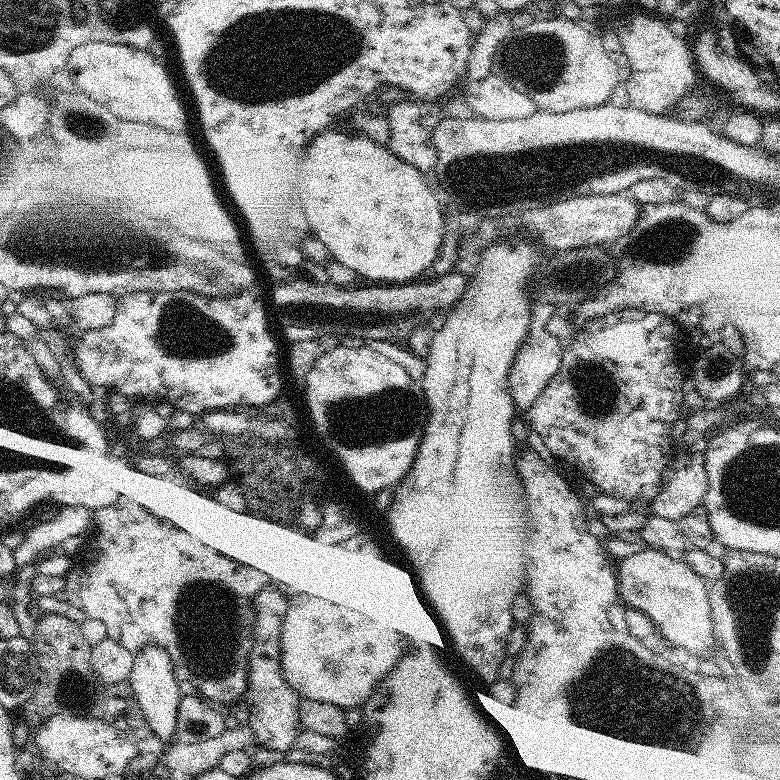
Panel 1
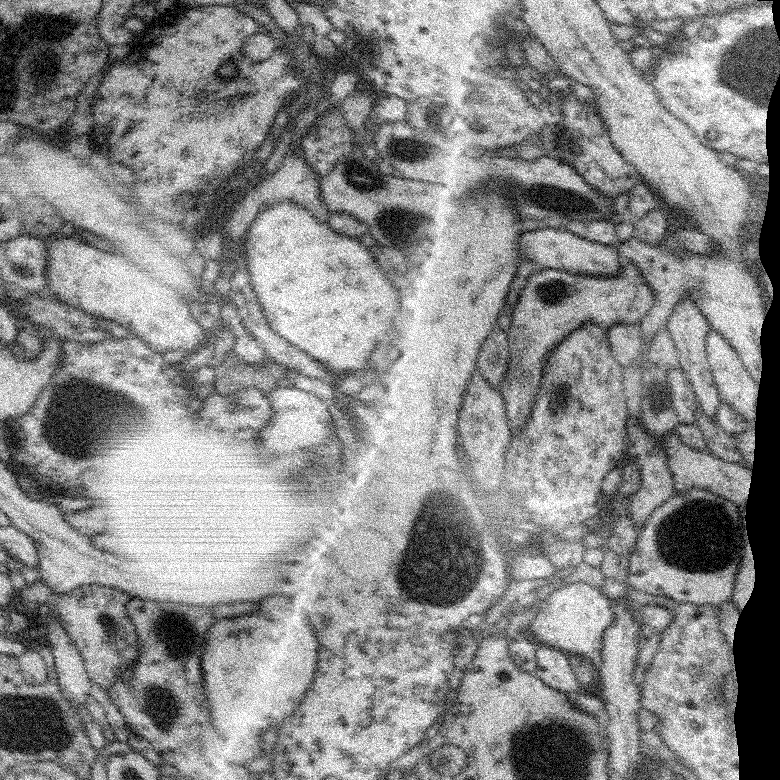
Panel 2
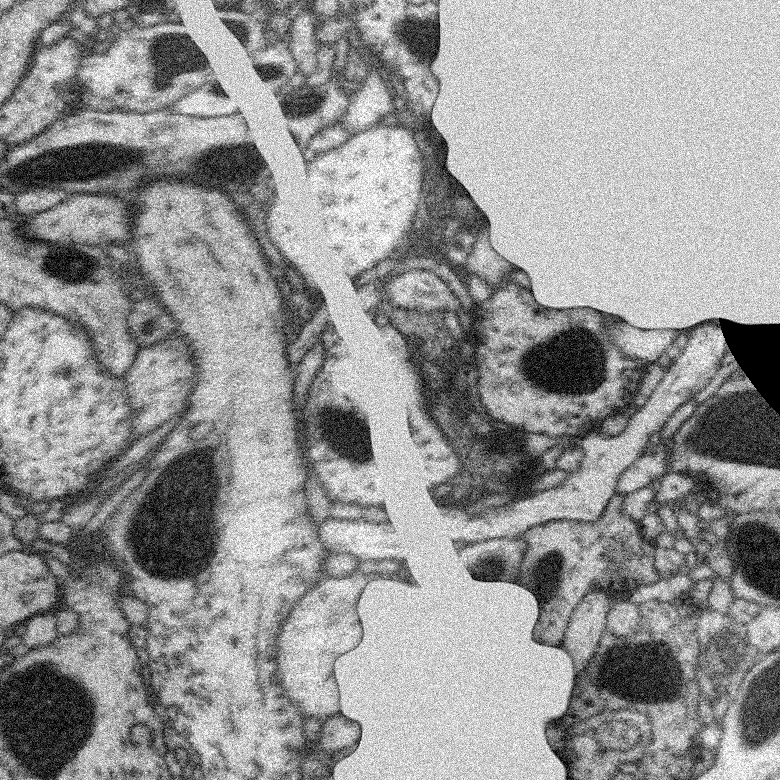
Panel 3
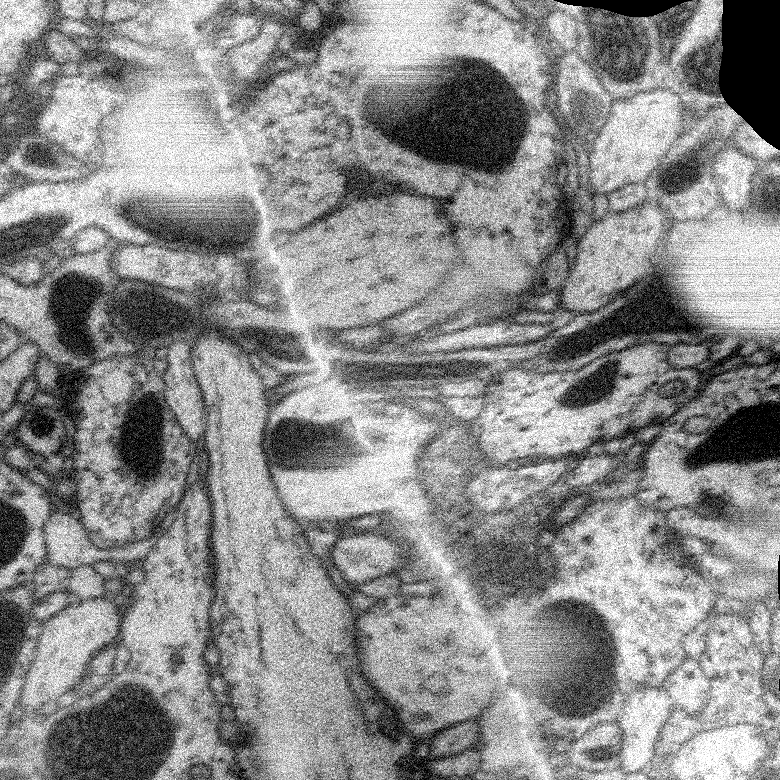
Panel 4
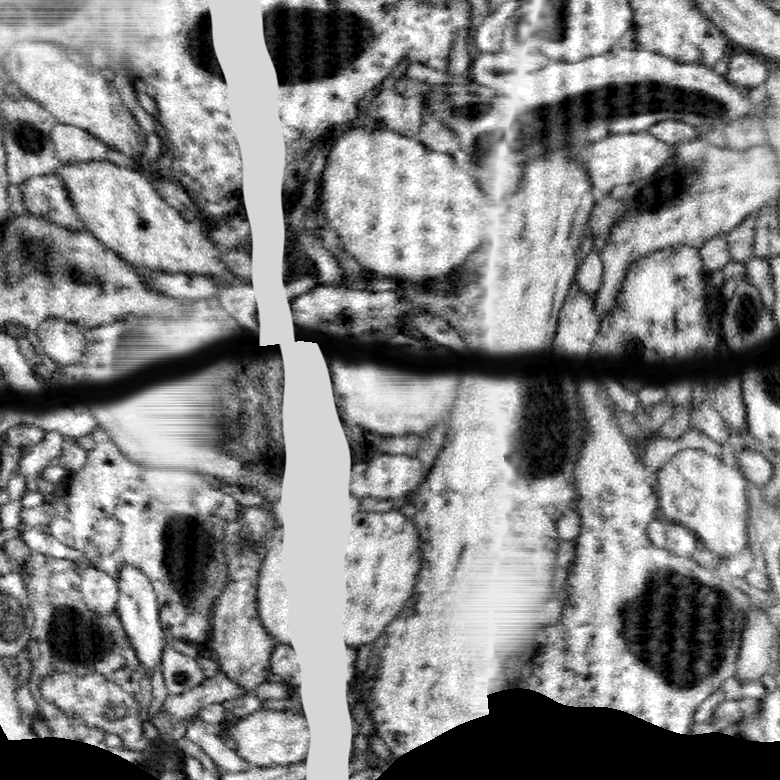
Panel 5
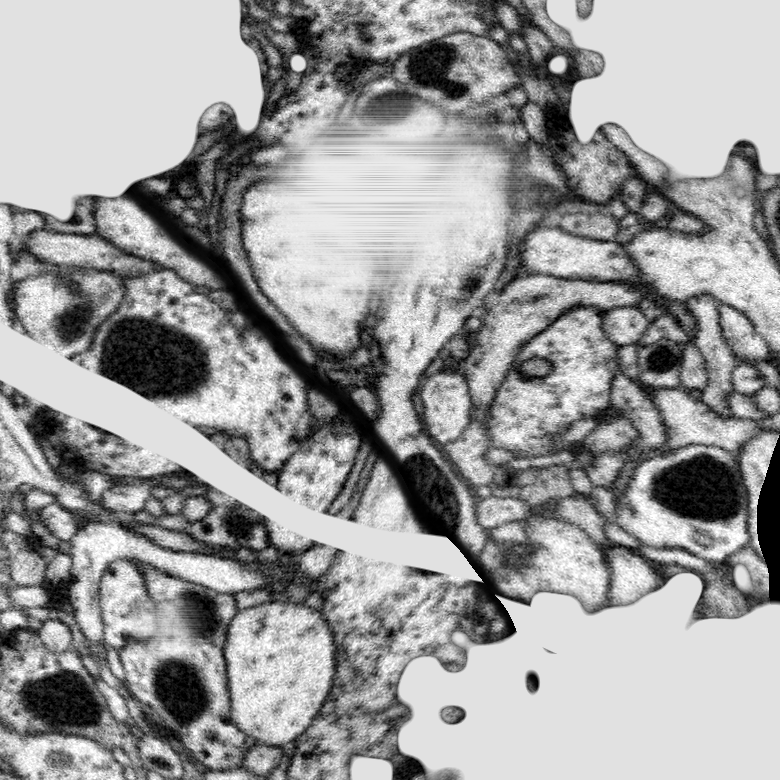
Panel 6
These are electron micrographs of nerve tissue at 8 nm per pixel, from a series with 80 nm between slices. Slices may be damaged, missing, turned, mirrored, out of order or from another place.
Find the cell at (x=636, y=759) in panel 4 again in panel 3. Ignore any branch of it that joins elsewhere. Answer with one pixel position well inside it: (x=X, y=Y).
(x=587, y=622)

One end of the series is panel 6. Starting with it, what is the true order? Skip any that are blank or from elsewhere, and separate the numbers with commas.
6, 2, 3, 5, 1, 4

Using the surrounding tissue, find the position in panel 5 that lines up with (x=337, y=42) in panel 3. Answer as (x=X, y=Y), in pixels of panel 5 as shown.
(x=422, y=48)

